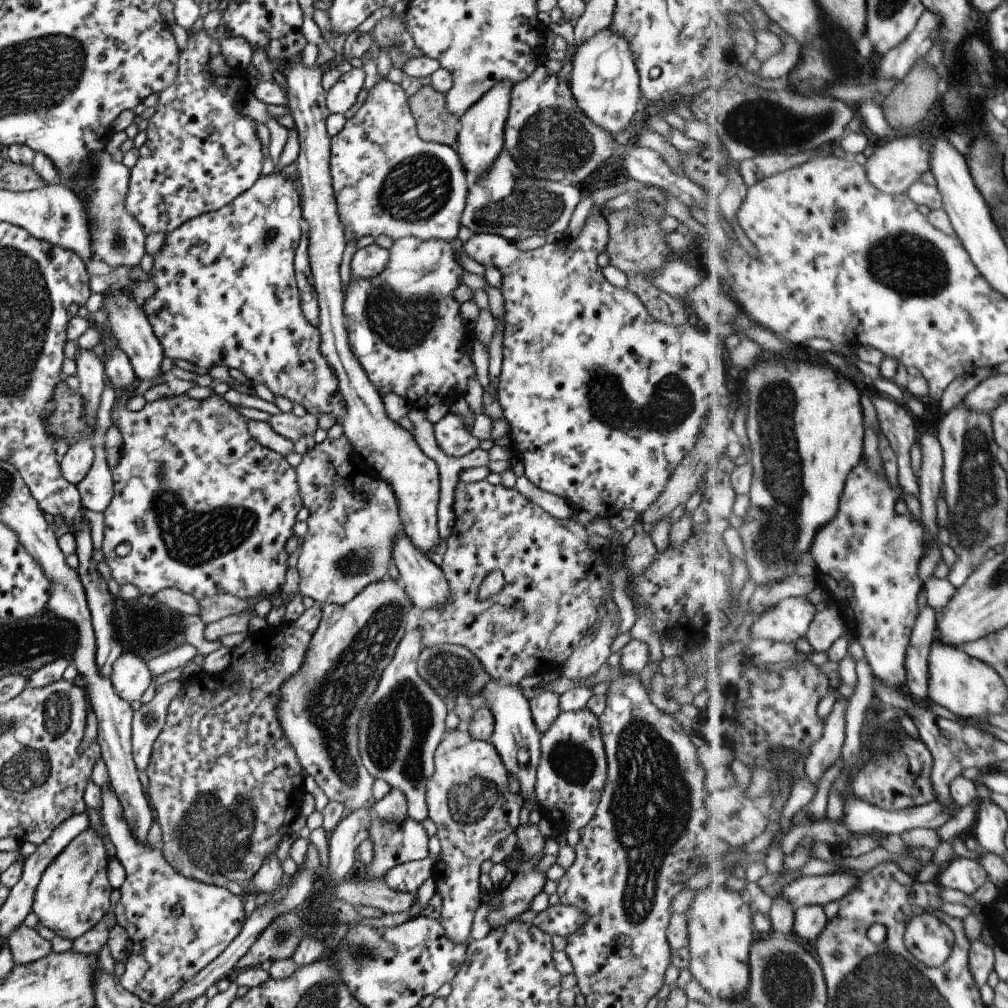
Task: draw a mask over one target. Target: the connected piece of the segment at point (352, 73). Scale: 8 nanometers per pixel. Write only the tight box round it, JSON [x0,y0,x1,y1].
[325,63,365,114]

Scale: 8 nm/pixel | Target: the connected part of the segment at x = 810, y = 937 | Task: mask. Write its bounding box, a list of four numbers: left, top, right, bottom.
[794,906,829,945]

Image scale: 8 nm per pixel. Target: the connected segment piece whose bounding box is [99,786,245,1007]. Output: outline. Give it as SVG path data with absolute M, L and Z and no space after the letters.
M103 786L99 788L101 806L99 808L102 828L109 838L115 857L124 868L124 880L119 890L119 900L111 908L115 914L116 924L123 927L127 933L127 938L132 942L131 952L127 956L124 964L124 972L118 979L118 983L129 994L134 994L141 1002L146 1002L155 1006L164 1006L165 1002L181 988L197 972L205 968L212 960L215 960L229 943L239 934L245 912L243 912L242 896L235 896L227 889L217 888L202 882L197 882L192 878L183 878L177 874L165 858L161 847L143 846L135 842L135 838L129 834L125 819L122 815L122 808L111 788Z

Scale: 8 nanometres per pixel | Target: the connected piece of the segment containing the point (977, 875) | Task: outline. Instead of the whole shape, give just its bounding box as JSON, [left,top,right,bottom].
[935,857,991,894]

